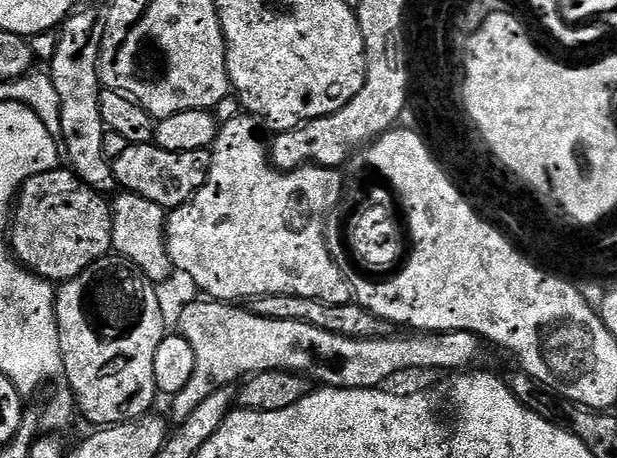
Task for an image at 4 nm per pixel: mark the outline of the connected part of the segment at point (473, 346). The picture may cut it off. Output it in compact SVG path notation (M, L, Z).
M199 298L193 304L188 304L180 312L180 328L178 335L186 338L194 349L194 374L186 390L171 397L173 421L179 422L190 418L190 413L198 407L214 390L227 388L243 381L258 372L298 372L307 374L313 381L328 388L379 388L387 385L391 376L399 372L408 372L411 368L445 368L448 374L457 370L468 370L480 360L480 355L486 349L485 341L472 332L437 332L435 334L408 334L408 337L393 334L359 340L346 338L338 334L330 334L330 330L318 330L318 326L310 326L306 322L274 322L274 318L258 318L244 306L232 302Z

